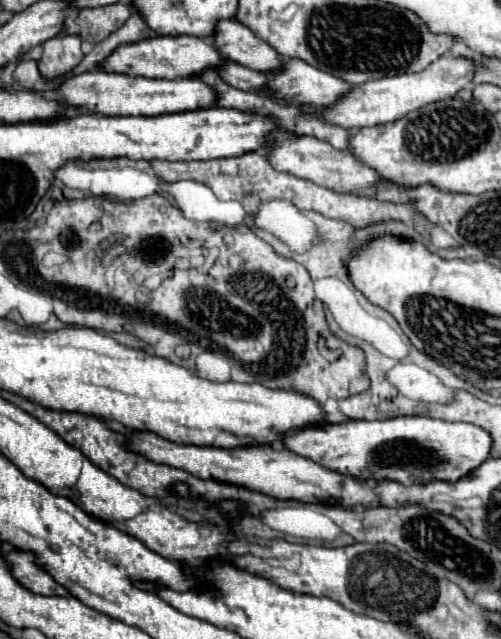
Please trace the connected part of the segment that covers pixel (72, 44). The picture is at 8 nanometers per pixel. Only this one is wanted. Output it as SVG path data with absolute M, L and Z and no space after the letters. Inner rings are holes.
M65 34L61 38L51 38L43 46L45 50L37 64L45 80L53 80L53 78L69 74L83 60L79 34Z

